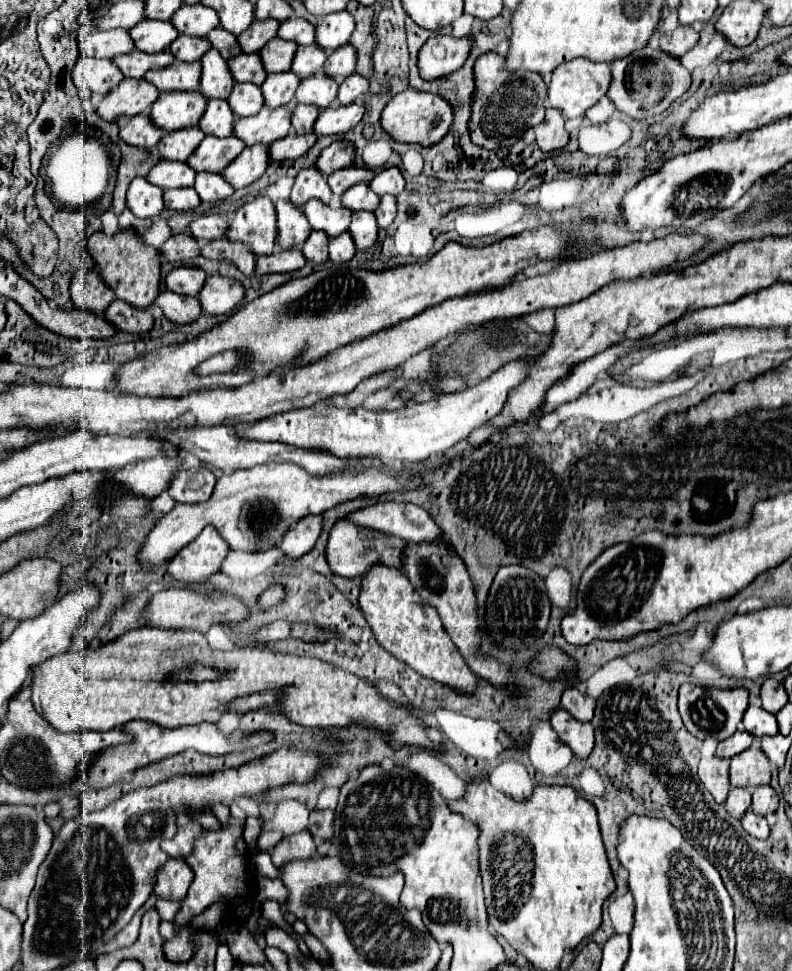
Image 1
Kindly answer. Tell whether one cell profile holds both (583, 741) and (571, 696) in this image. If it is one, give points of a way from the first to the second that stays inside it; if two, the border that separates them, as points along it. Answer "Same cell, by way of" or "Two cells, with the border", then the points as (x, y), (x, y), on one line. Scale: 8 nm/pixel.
Two cells, with the border (563, 708), (567, 712), (569, 712), (569, 714), (573, 716), (575, 720), (579, 720), (579, 722), (584, 723), (590, 722)

